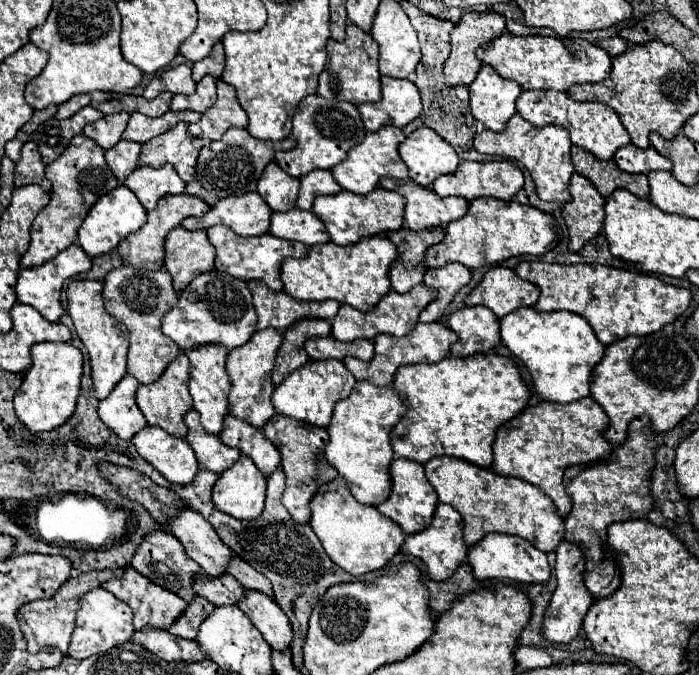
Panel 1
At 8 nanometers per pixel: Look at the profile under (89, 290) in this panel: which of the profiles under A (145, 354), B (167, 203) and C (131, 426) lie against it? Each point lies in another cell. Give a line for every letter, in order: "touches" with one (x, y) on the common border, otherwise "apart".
A: touches (119, 321)
B: apart
C: touches (113, 388)

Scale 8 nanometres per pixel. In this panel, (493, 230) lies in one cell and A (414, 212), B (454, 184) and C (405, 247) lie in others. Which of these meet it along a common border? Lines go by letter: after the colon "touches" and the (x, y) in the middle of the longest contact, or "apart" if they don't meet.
A: touches (460, 217)
B: touches (491, 197)
C: touches (431, 246)

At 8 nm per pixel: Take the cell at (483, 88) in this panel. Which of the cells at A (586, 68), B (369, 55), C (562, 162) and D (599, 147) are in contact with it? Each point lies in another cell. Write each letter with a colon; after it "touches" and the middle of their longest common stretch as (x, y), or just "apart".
A: touches (503, 76)
B: apart
C: touches (504, 127)
D: touches (516, 101)

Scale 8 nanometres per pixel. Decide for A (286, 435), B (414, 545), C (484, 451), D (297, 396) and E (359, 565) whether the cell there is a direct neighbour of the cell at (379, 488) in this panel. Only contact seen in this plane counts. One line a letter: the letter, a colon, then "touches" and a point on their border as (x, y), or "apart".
A: touches (325, 456)
B: apart
C: touches (399, 420)
D: touches (337, 401)
E: touches (353, 494)

